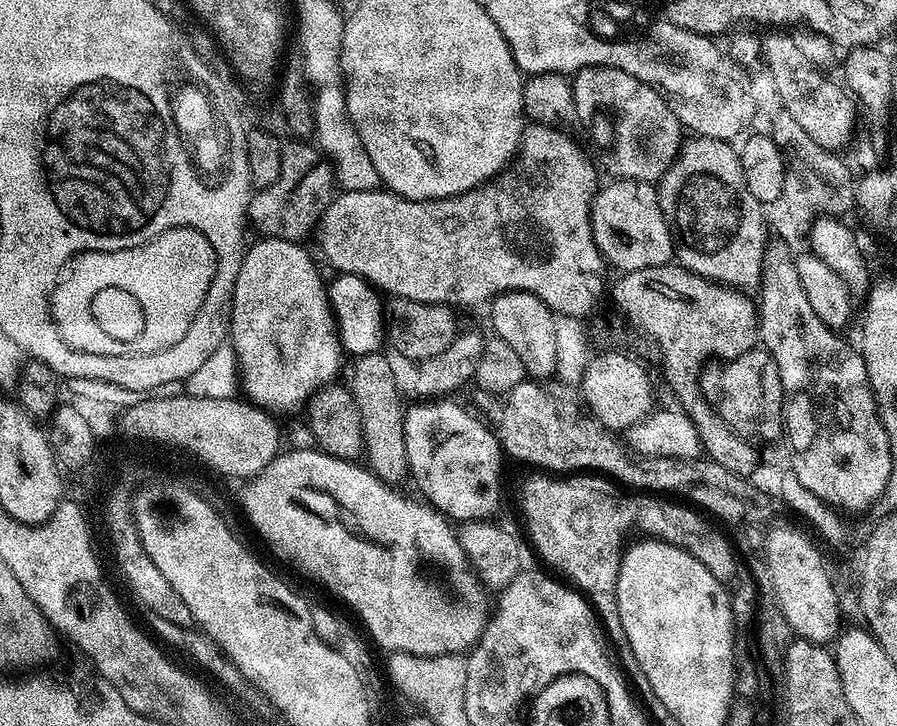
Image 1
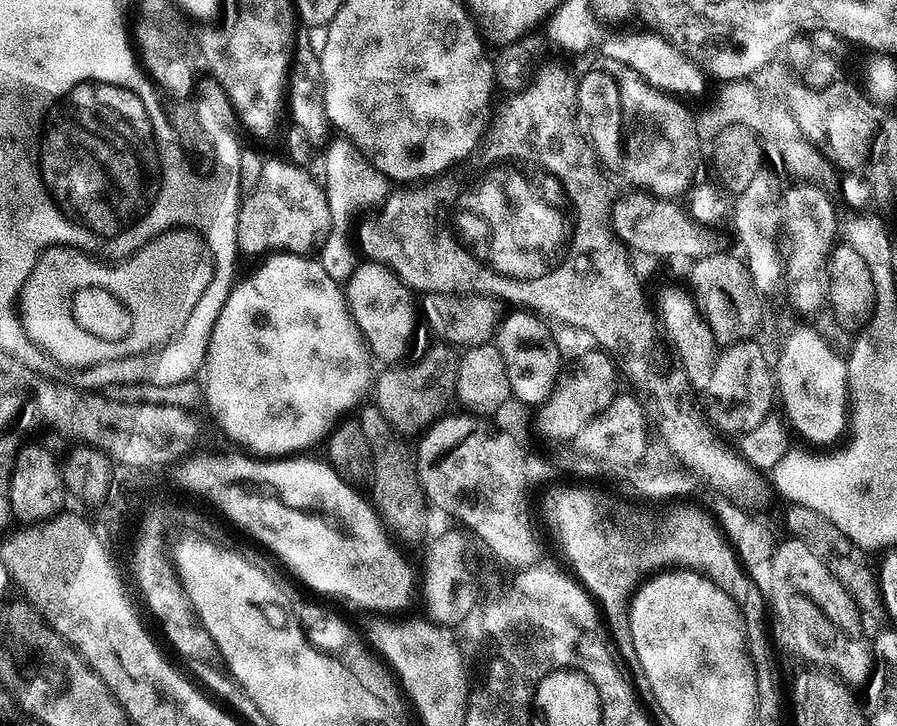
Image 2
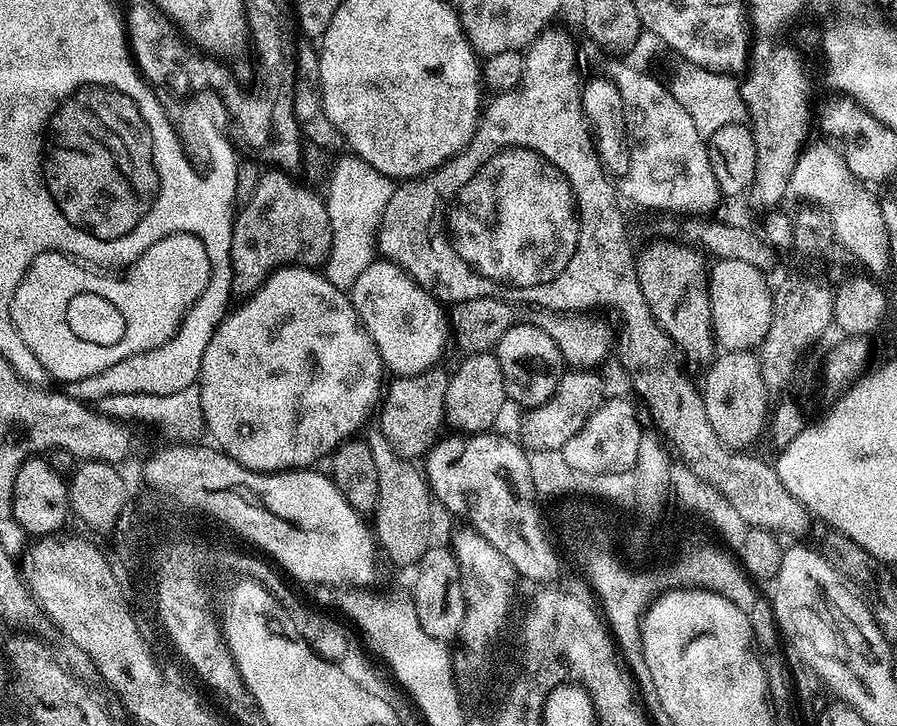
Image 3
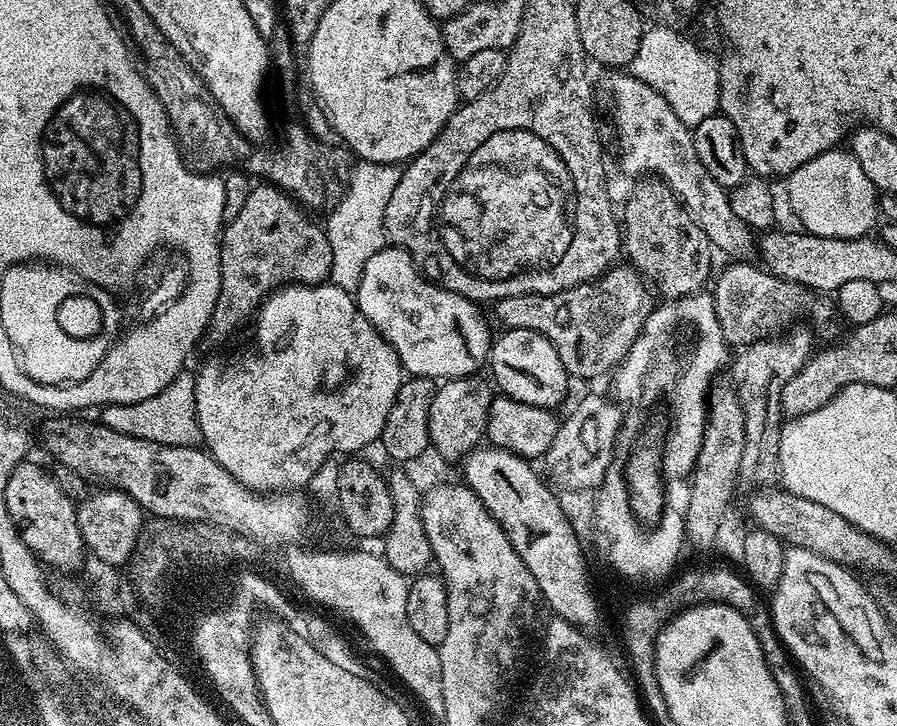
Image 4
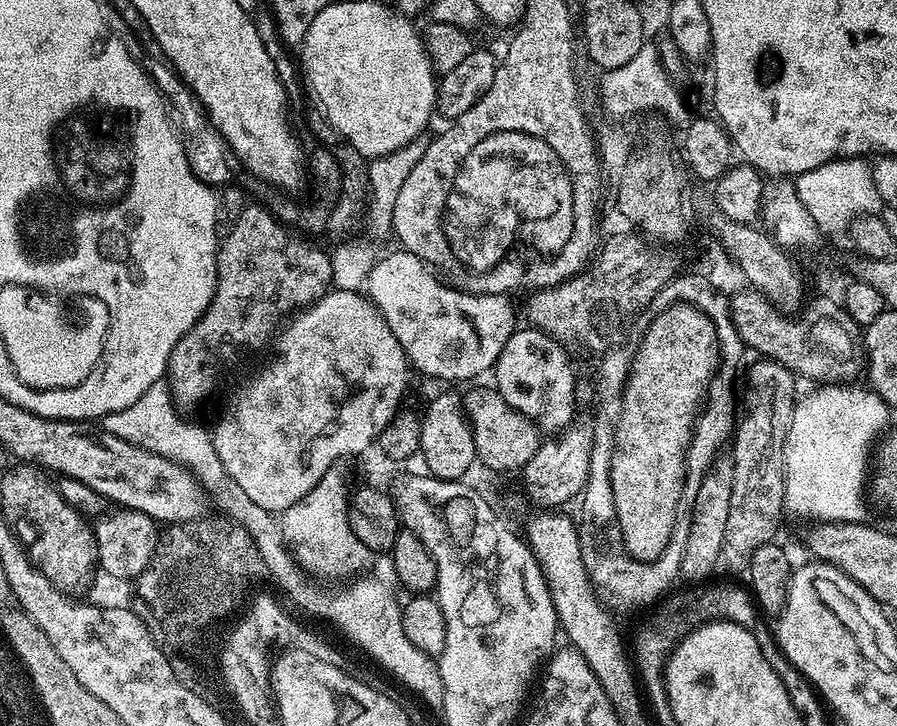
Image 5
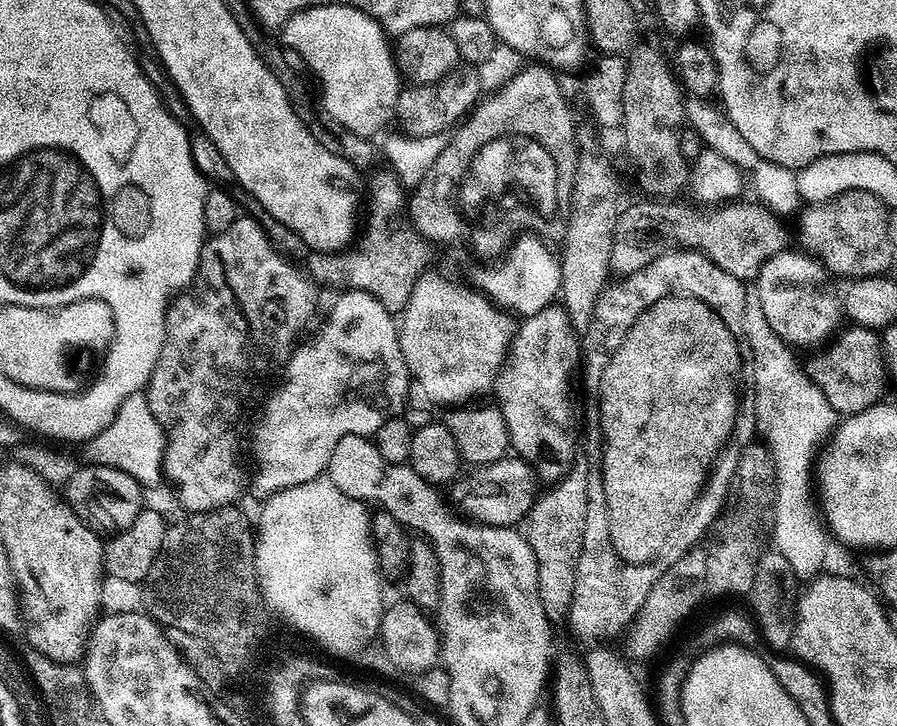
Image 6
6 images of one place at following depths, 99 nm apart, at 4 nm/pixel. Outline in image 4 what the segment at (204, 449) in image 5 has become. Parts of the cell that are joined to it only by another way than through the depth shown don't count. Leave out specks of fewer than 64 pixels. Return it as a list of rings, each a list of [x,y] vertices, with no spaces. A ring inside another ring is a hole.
[[[184,369],[175,376],[166,391],[160,391],[152,398],[132,404],[105,405],[100,412],[101,423],[119,433],[130,434],[160,445],[182,445],[197,447],[203,443],[201,426],[197,420],[196,375],[191,369]]]

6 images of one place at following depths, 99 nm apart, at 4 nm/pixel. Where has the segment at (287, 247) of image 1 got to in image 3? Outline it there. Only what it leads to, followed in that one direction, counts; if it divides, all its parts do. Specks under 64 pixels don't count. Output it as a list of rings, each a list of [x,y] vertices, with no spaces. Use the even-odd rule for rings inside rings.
[[[285,266],[277,268],[264,284],[243,301],[241,308],[233,307],[225,315],[223,322],[216,327],[215,334],[206,346],[206,354],[202,354],[202,366],[198,385],[201,392],[201,408],[204,411],[204,427],[207,435],[212,435],[211,443],[225,452],[234,462],[243,468],[255,472],[290,472],[308,470],[315,460],[329,455],[339,444],[351,440],[368,419],[373,419],[382,400],[382,389],[385,387],[386,369],[384,360],[378,354],[367,328],[360,323],[360,315],[354,310],[351,299],[338,291],[319,271],[311,268],[293,268]]]

